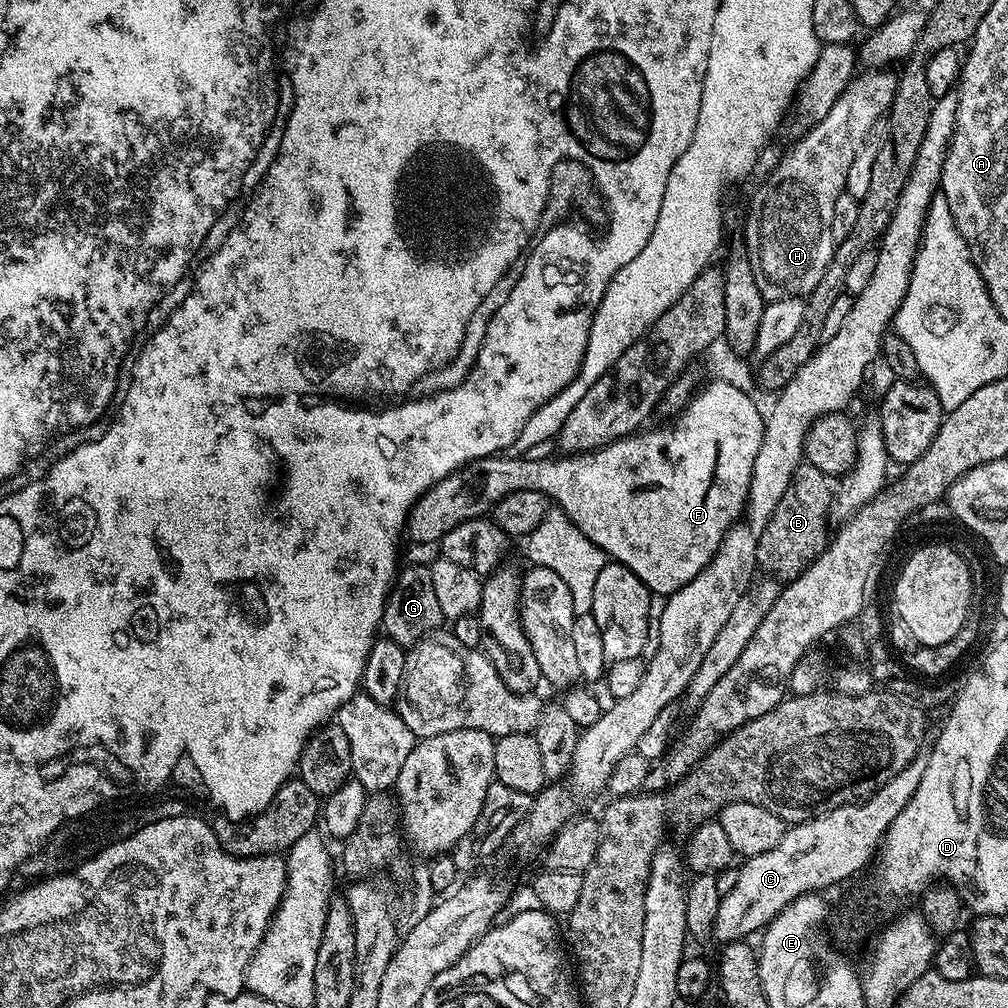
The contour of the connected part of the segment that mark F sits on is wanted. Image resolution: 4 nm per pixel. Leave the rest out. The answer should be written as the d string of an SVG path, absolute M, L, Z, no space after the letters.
M712 380L706 384L708 385L705 388L703 385L693 395L683 412L673 419L676 421L669 428L649 427L647 430L641 430L631 436L623 436L621 440L615 440L614 443L607 444L604 448L595 448L592 452L561 455L559 457L561 460L532 460L533 458L522 456L506 458L502 454L497 454L484 456L481 460L470 461L463 468L458 468L446 478L439 480L429 492L422 494L422 498L412 507L408 515L407 539L412 539L416 544L435 545L447 532L454 530L454 526L462 526L462 522L467 520L478 520L487 517L495 509L496 504L502 498L510 495L511 492L534 490L535 492L541 492L543 496L547 496L549 501L554 502L555 507L560 508L567 514L570 522L574 522L574 526L578 526L578 530L582 530L582 534L586 534L586 538L590 538L590 542L594 542L604 551L605 557L611 558L615 563L626 566L634 574L638 574L638 578L642 578L642 582L648 587L649 592L653 594L661 592L661 597L664 598L671 596L679 588L691 582L712 561L712 555L724 540L725 532L732 527L734 522L741 519L742 505L747 501L750 478L754 470L754 458L758 458L758 446L762 446L762 438L764 437L765 413L763 411L760 413L759 406L747 396L748 392L745 389L728 385L726 381L722 380Z

